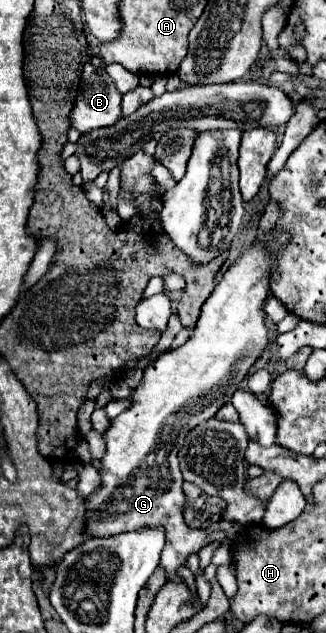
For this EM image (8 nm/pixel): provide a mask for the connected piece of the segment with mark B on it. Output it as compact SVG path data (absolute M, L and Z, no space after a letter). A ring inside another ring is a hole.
M88 60L83 66L79 96L71 112L71 126L79 132L89 132L113 126L121 118L121 92L103 68L95 68Z

